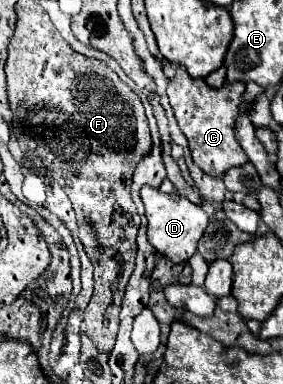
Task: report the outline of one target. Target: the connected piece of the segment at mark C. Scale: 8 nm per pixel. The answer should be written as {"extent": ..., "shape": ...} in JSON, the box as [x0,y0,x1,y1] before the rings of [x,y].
{"extent":[167,67,248,177],"shape":[[[175,67],[175,77],[169,79],[167,95],[175,111],[177,123],[189,141],[193,161],[211,177],[221,177],[225,169],[237,167],[248,161],[245,151],[235,139],[235,119],[239,115],[239,105],[243,101],[245,83],[223,85],[221,89],[209,87],[205,79],[193,79],[187,75],[185,67]]]}

